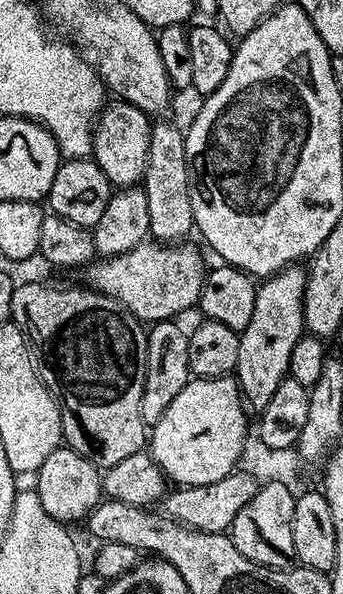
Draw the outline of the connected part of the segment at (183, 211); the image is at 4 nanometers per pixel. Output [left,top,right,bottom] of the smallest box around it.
[142,120,194,244]

